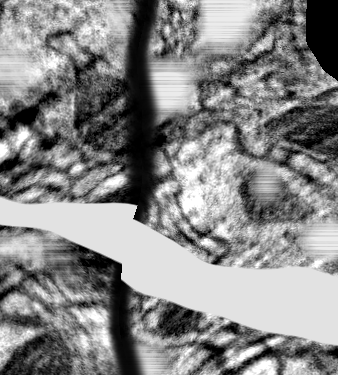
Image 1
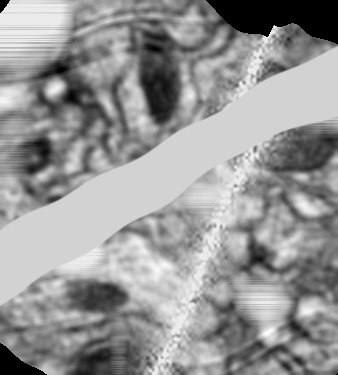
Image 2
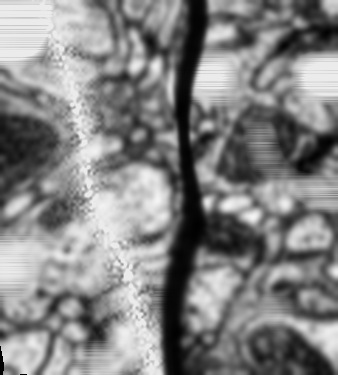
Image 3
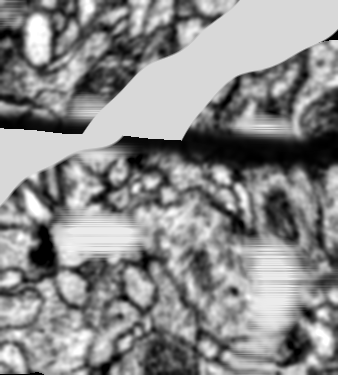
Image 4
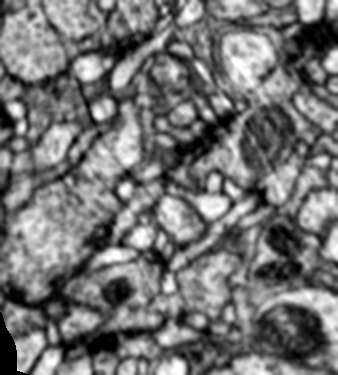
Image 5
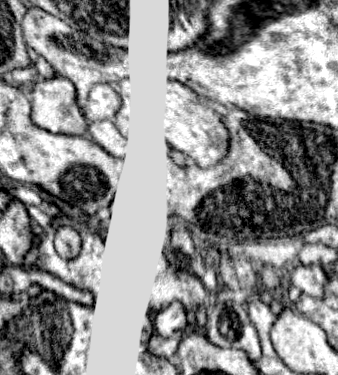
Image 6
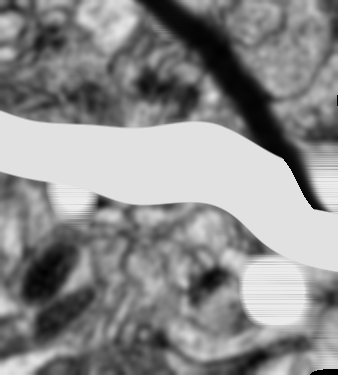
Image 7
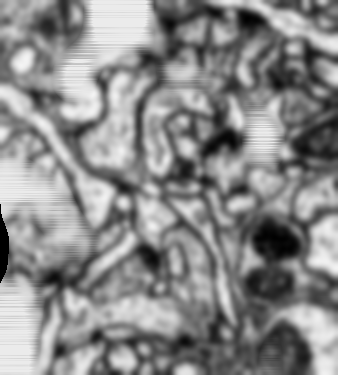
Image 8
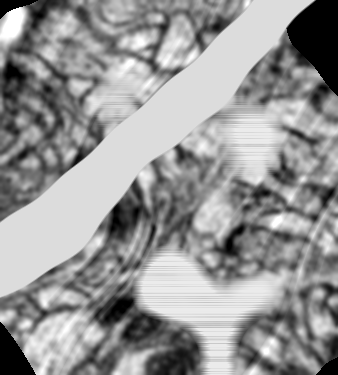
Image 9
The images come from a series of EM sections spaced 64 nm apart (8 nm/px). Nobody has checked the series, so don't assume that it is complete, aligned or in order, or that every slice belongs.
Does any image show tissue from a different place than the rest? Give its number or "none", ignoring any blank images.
6

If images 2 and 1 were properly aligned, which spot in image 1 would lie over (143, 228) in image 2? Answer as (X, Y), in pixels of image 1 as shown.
(170, 199)

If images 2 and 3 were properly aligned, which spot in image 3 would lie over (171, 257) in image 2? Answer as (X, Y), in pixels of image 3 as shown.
(167, 194)

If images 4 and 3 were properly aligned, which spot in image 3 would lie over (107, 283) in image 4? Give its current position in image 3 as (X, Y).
(111, 122)

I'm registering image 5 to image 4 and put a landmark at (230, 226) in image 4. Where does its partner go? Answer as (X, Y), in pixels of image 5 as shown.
(97, 240)

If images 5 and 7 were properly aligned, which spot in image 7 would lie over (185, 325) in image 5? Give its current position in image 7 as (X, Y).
(157, 344)

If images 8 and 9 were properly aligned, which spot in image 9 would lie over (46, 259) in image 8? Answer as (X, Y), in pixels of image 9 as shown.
(321, 187)

